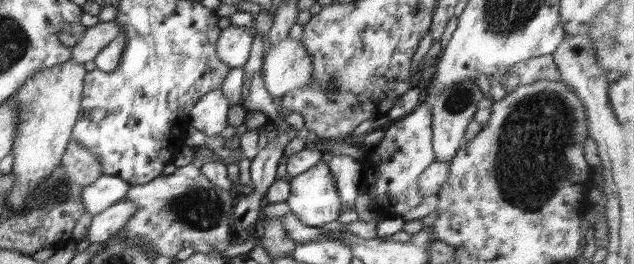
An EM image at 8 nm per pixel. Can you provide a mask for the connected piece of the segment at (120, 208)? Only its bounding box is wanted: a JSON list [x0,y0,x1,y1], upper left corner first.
[85,200,137,243]

